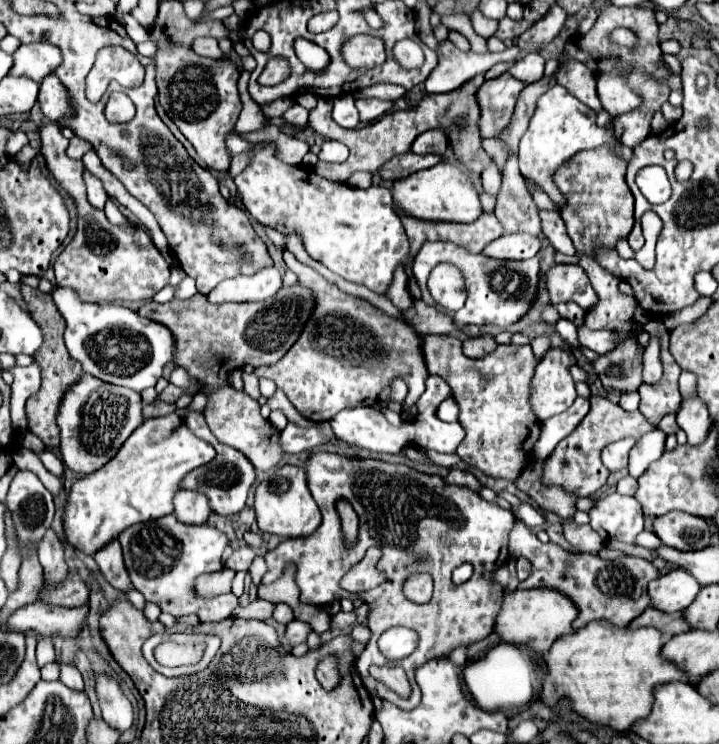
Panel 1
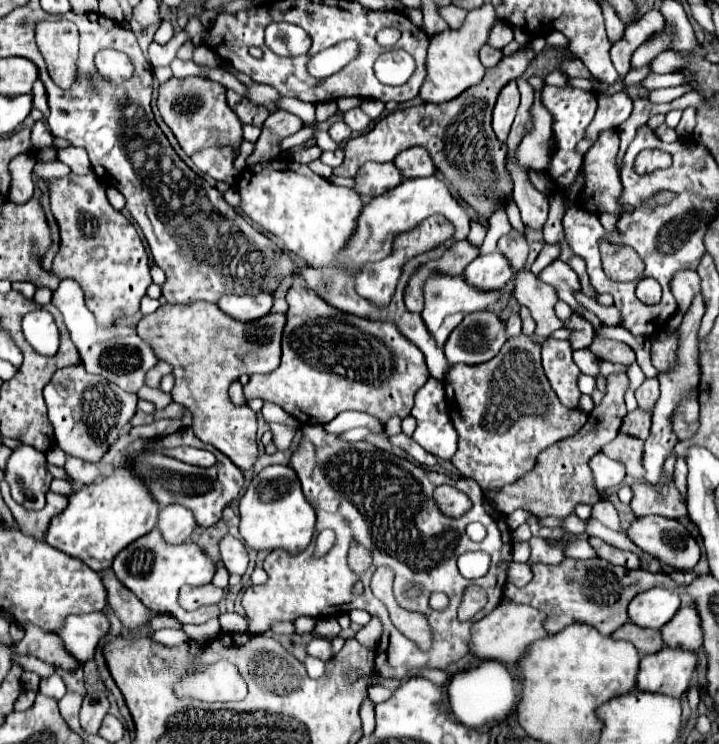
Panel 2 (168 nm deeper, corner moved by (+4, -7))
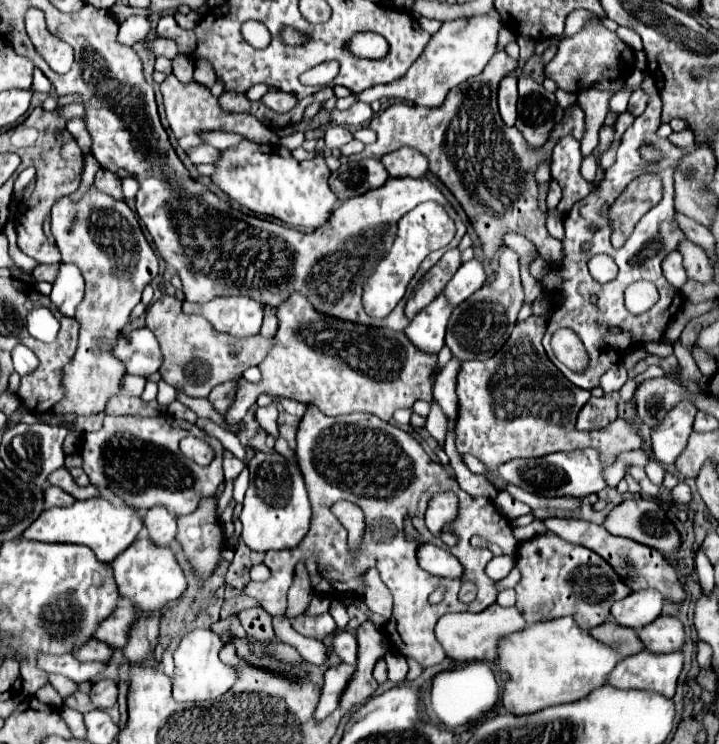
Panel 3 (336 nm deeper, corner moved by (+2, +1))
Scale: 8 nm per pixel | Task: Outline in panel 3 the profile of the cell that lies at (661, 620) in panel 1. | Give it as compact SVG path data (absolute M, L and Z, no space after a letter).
M605 621L603 625L595 627L591 631L591 637L597 637L597 641L607 643L607 647L613 647L621 653L621 657L633 655L641 651L641 641L637 637L637 631L629 629L629 627L621 627L615 621Z

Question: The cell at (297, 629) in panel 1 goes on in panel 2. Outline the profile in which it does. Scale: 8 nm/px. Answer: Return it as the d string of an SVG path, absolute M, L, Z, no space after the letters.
M313 637L313 639L307 643L307 653L313 655L313 657L319 657L321 661L327 661L327 659L333 657L329 641L323 639L323 637Z

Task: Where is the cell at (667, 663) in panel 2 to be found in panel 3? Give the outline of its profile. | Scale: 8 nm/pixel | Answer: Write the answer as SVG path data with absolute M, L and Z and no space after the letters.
M641 651L637 655L621 659L611 671L611 677L607 677L607 685L619 689L655 689L665 697L673 697L681 669L681 651L665 655Z

